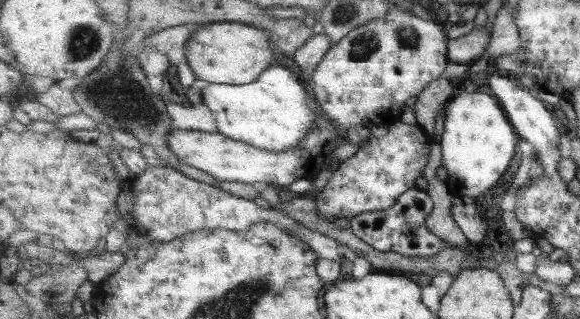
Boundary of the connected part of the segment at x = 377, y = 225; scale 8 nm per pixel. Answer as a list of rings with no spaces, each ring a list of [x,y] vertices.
[[[412,188],[398,203],[389,210],[362,212],[350,221],[350,229],[366,244],[373,246],[381,253],[395,252],[405,258],[425,258],[437,256],[443,249],[447,249],[447,242],[435,236],[435,233],[427,228],[427,216],[435,209],[435,202],[426,191]]]

